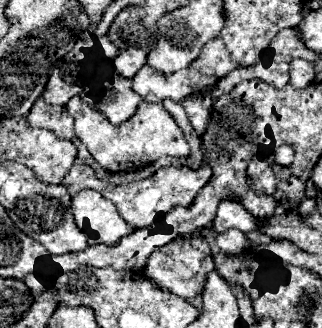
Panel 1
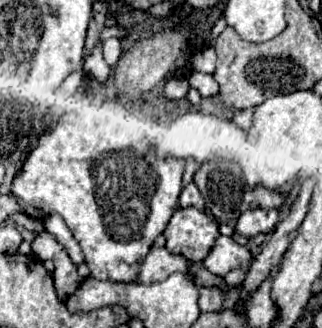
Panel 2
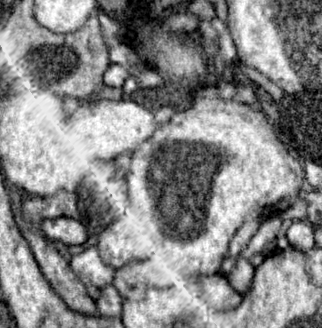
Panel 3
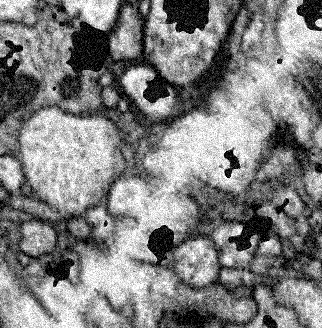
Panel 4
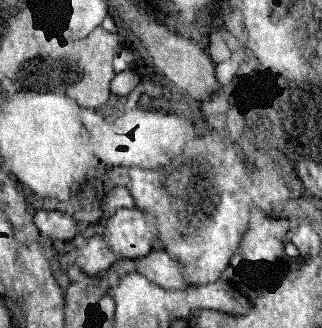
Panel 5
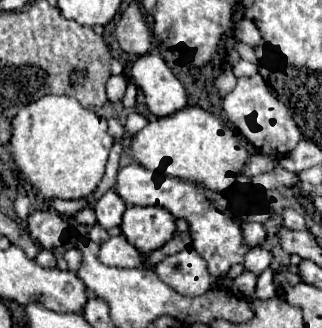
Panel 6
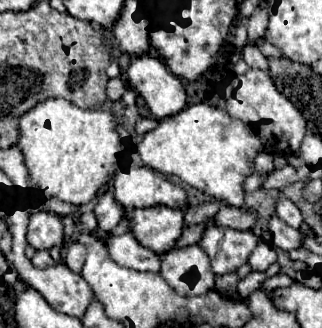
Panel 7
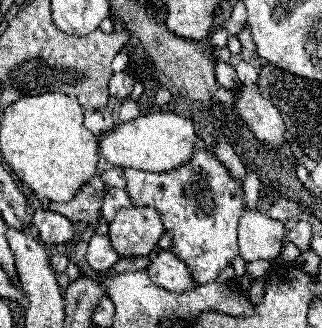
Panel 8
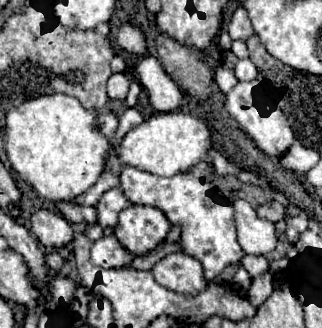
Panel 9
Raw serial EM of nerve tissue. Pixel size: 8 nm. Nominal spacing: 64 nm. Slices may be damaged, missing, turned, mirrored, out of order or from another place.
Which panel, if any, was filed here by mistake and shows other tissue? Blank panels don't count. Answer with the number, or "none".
1

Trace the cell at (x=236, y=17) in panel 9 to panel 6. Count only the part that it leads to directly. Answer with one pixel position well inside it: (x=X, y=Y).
(x=246, y=31)

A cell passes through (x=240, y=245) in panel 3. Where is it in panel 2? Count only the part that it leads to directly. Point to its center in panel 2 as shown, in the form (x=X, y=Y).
(x=54, y=224)

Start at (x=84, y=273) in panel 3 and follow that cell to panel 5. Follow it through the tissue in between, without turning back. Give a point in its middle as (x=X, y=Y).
(x=96, y=257)

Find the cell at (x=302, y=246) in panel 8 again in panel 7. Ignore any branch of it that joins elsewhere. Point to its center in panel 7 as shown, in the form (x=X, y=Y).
(x=286, y=210)

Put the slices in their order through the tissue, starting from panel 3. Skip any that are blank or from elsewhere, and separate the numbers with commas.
3, 2, 5, 8, 9, 6, 7, 4

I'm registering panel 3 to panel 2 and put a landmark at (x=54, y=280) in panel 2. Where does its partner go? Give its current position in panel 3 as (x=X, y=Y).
(x=254, y=275)

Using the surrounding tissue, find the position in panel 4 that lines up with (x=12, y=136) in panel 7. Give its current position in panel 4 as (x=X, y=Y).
(x=6, y=143)

